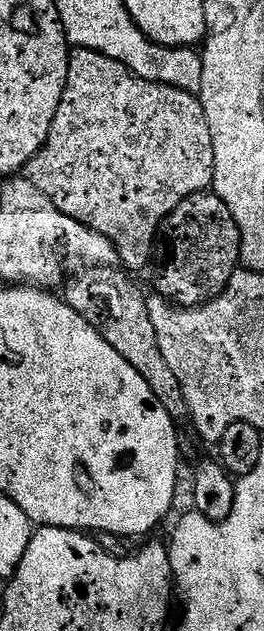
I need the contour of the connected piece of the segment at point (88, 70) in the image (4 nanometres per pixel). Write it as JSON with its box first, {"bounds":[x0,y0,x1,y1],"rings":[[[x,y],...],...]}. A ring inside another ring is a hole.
{"bounds":[29,49,214,271],"rings":[[[72,49],[63,103],[57,108],[57,116],[53,116],[53,128],[49,132],[47,143],[31,161],[29,177],[33,184],[37,184],[37,188],[41,188],[41,192],[45,192],[45,196],[49,196],[49,200],[53,200],[53,204],[57,204],[57,208],[61,208],[61,212],[65,212],[65,216],[73,216],[73,220],[93,228],[93,232],[101,232],[101,236],[105,236],[105,240],[109,240],[113,244],[113,248],[119,254],[120,263],[128,271],[143,270],[151,262],[151,253],[154,250],[156,253],[157,239],[160,237],[161,227],[166,223],[167,218],[186,198],[204,193],[214,183],[213,136],[209,130],[209,120],[205,114],[205,108],[196,95],[185,92],[181,88],[141,80],[141,76],[137,76],[132,70],[125,68],[125,64],[121,64],[101,52]]]}

